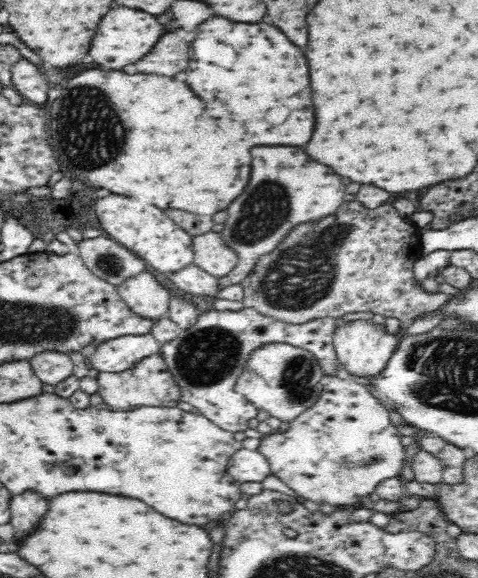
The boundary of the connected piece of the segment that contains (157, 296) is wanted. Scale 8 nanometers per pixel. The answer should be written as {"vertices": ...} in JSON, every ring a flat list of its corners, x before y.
{"vertices":[[149,272,127,278,123,284,116,286,116,291,140,318,158,321,168,316,171,295]]}

